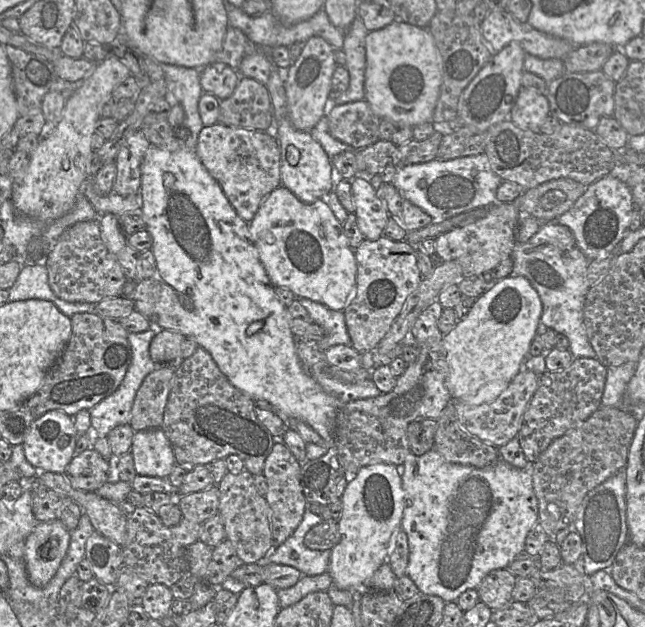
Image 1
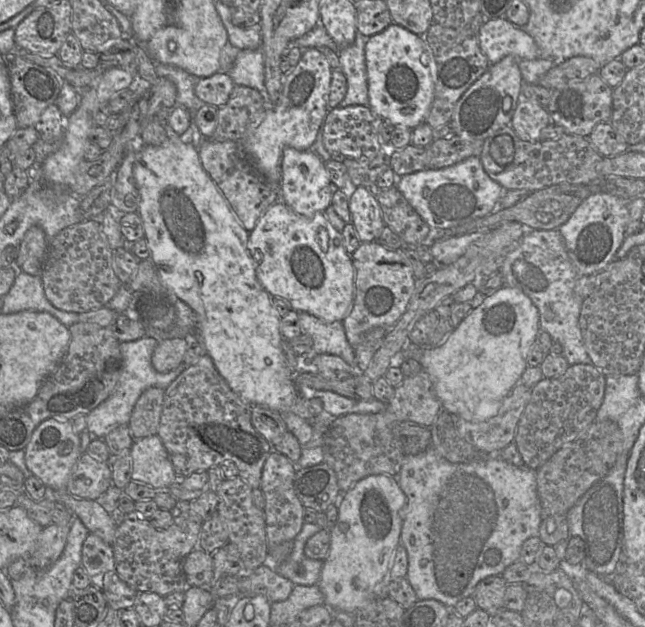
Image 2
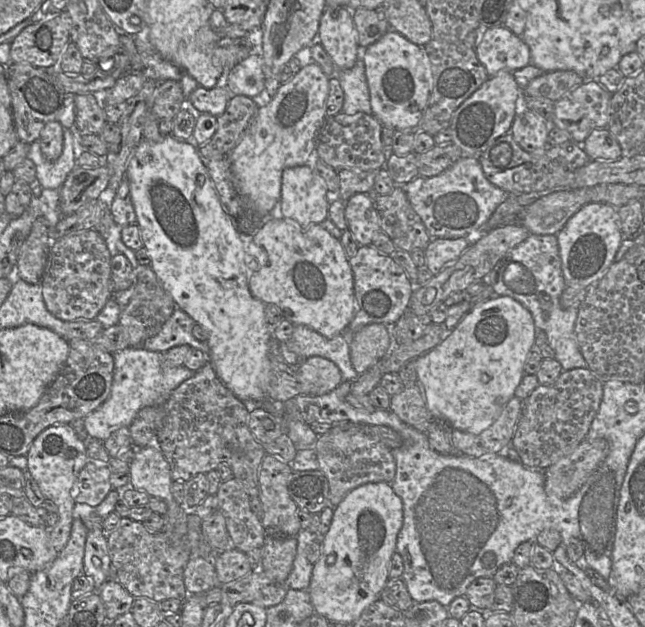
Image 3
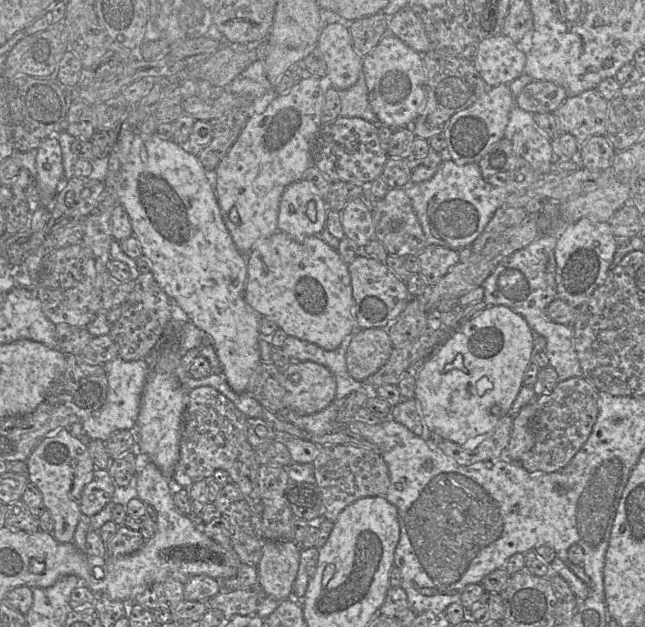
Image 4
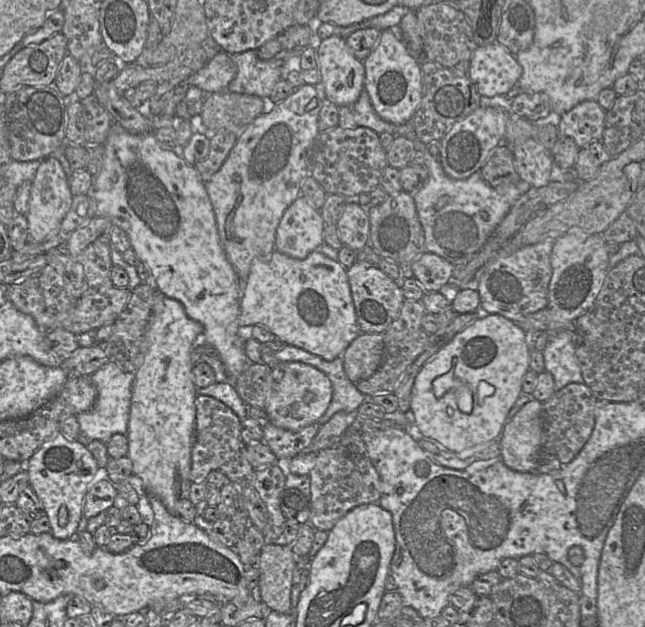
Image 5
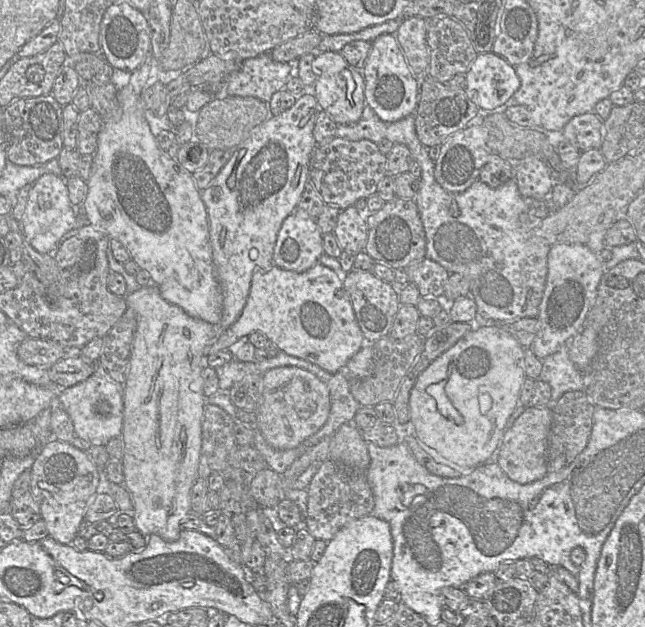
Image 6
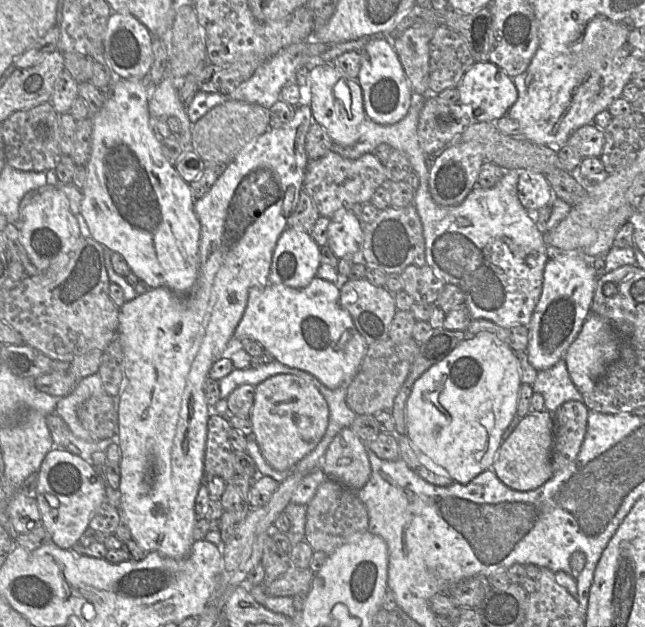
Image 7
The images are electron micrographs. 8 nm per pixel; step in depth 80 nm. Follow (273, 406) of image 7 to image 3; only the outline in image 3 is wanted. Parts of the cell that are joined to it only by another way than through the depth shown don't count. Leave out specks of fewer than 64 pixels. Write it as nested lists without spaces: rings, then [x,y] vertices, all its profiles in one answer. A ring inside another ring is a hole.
[[[312,356],[305,359],[299,366],[290,366],[295,381],[300,386],[300,394],[308,396],[321,396],[333,391],[343,380],[339,368],[332,361]]]

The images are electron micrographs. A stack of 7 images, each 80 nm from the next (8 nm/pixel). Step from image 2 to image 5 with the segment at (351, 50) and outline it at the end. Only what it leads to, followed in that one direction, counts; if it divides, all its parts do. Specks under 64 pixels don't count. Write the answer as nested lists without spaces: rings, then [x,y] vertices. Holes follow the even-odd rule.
[[[365,90],[361,92],[355,103],[338,107],[338,109],[338,126],[342,128],[367,127],[379,135],[387,132],[393,136],[404,136],[413,142],[415,150],[421,151],[423,155],[424,151],[428,151],[428,146],[417,138],[412,119],[400,125],[381,119],[374,111],[368,93]]]

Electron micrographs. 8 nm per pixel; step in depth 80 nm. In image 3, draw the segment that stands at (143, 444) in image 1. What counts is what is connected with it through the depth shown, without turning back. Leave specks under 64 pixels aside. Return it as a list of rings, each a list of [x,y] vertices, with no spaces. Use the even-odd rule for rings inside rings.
[[[155,446],[137,448],[131,464],[131,483],[136,490],[157,497],[167,505],[168,525],[173,526],[181,517],[187,519],[187,509],[180,506],[172,494],[170,465],[161,450]]]

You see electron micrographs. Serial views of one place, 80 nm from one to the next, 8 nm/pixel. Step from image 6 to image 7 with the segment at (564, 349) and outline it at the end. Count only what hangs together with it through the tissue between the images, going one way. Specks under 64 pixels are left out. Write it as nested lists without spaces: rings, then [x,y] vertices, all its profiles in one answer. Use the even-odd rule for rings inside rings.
[[[564,358],[553,367],[539,371],[532,387],[534,393],[543,395],[545,408],[551,413],[555,413],[566,401],[583,400],[582,394],[570,378]]]

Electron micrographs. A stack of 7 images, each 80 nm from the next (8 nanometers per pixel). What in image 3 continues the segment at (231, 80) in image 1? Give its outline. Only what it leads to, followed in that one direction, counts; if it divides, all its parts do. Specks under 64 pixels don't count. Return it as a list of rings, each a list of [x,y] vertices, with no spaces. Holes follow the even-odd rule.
[[[219,81],[217,86],[211,89],[198,86],[190,94],[188,101],[200,114],[206,113],[217,118],[225,111],[232,96],[224,82]]]

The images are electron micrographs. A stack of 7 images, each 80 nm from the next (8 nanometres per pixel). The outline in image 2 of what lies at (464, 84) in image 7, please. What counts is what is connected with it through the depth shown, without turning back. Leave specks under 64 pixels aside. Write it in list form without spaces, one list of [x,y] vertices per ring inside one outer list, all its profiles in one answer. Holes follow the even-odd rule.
[[[506,17],[485,22],[480,29],[478,42],[490,65],[508,55],[518,61],[539,58],[534,39],[524,28],[515,26]]]

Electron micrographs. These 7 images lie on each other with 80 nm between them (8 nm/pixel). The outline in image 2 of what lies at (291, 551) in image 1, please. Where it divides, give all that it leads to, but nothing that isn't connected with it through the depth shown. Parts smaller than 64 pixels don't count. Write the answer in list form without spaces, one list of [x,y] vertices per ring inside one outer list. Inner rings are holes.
[[[304,523],[301,531],[293,539],[294,547],[290,556],[275,567],[278,574],[294,585],[317,585],[324,561],[311,559],[304,553],[307,540],[321,529],[315,523]]]

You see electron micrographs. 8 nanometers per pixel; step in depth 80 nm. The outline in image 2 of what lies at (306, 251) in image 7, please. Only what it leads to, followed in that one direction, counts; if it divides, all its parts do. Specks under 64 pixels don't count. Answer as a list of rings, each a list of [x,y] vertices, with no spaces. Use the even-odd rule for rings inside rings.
[[[286,147],[283,150],[281,169],[280,200],[293,212],[312,217],[316,213],[325,212],[331,205],[334,185],[331,183],[324,161],[314,150],[298,151]]]

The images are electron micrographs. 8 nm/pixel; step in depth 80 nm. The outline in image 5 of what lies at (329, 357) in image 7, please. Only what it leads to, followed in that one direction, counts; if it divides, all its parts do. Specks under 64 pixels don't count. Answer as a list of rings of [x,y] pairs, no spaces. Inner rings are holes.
[[[276,250],[269,261],[254,259],[242,293],[238,323],[239,327],[261,325],[283,343],[327,361],[343,356],[350,343],[362,333],[347,269],[318,250],[304,259],[295,259]]]

